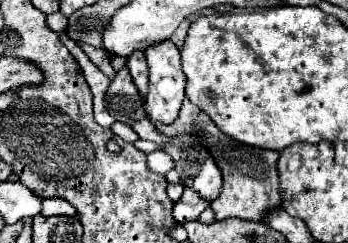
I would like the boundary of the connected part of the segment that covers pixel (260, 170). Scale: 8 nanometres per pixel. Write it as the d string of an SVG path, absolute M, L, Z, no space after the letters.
M188 99L182 103L180 115L172 125L166 125L166 135L184 135L184 133L196 133L196 137L202 141L204 147L212 153L216 159L218 167L222 169L224 175L224 187L222 193L212 201L212 211L216 221L228 219L228 217L238 217L246 221L256 221L264 223L266 215L282 205L282 193L280 193L280 179L278 179L278 155L266 149L256 149L250 145L242 145L228 135L224 135L210 119L206 113L202 113L196 105L192 105Z

